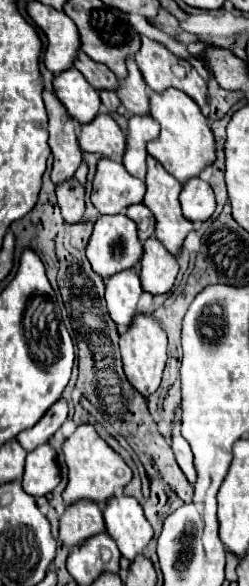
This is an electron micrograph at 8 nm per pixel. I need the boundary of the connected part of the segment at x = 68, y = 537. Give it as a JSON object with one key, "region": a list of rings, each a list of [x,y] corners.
{"region":[[[80,500],[78,504],[68,506],[60,518],[60,540],[68,548],[80,546],[102,532],[106,532],[102,510],[90,500]]]}

